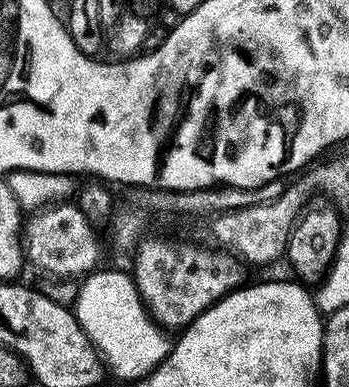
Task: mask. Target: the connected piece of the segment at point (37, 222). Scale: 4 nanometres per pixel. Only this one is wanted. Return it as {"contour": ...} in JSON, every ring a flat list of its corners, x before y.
{"contour":[[72,202,53,204,51,208,29,215,22,228,24,255,27,263,33,264,38,271,45,272,48,276,56,276,52,278,60,282,72,282,97,271,99,264,96,263,100,260,100,236,96,233,96,228,97,225,88,220,86,214,82,214,80,207]]}

